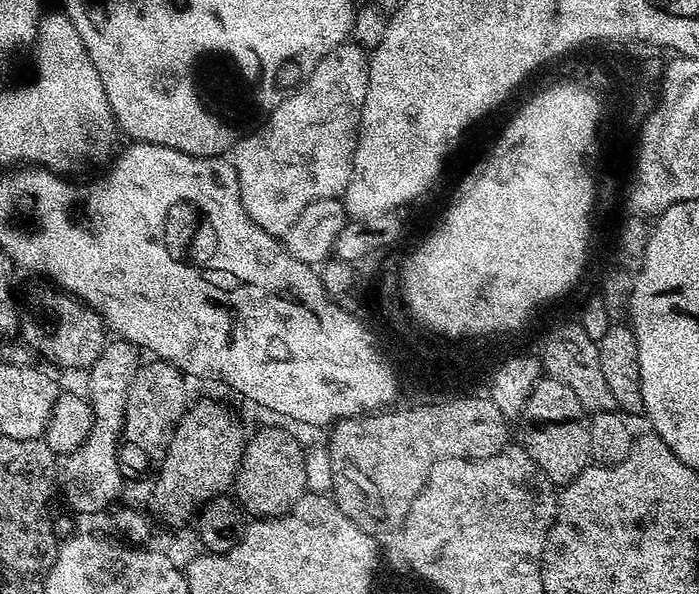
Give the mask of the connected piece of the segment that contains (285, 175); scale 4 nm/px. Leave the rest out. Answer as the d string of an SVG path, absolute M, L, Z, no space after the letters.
M359 43L339 44L314 66L299 88L289 92L281 104L268 113L255 131L236 141L230 163L236 169L240 201L248 217L270 235L283 237L306 206L319 200L343 197L350 182L356 134L360 131L360 115L366 102L369 59L369 53Z

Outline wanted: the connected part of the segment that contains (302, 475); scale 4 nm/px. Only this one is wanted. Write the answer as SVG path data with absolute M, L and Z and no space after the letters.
M264 428L247 437L242 462L236 471L234 499L249 517L272 520L275 516L284 516L308 492L306 482L305 445L300 445L284 428Z

